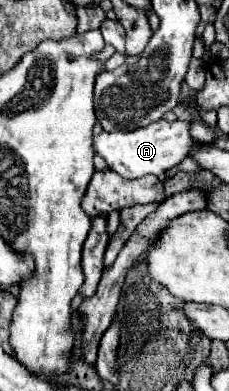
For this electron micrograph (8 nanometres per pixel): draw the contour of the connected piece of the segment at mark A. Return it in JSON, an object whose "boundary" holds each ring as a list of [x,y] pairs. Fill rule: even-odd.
{"boundary":[[[155,121],[147,127],[135,129],[135,131],[101,131],[99,135],[95,135],[93,139],[93,149],[97,155],[101,155],[109,169],[113,169],[115,173],[119,173],[125,179],[137,179],[143,175],[163,175],[169,167],[175,167],[177,163],[181,163],[191,145],[195,145],[197,141],[189,135],[189,123],[185,121]]]}

